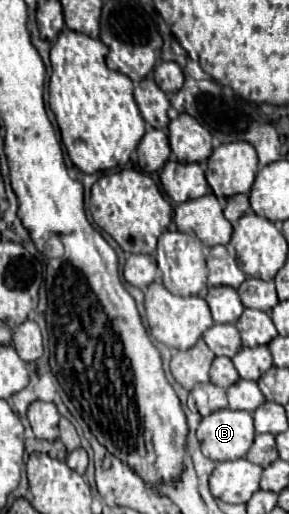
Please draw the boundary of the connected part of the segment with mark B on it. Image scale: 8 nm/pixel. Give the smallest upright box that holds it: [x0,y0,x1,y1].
[197,410,253,462]

